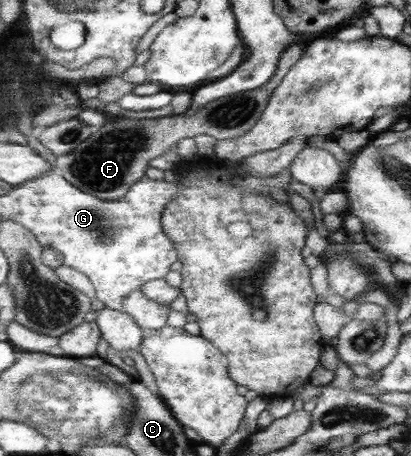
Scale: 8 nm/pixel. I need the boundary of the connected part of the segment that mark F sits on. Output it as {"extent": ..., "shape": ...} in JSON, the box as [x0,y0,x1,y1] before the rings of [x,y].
{"extent":[55,25,337,200],"shape":[[[329,25],[322,31],[297,33],[295,44],[281,55],[274,77],[261,88],[213,100],[205,108],[197,110],[193,116],[170,114],[166,117],[142,120],[122,117],[115,122],[106,123],[103,127],[94,129],[92,136],[72,154],[57,157],[55,168],[79,190],[89,192],[101,200],[119,200],[130,192],[135,183],[146,176],[151,160],[175,150],[181,140],[209,134],[219,142],[249,135],[261,121],[275,89],[282,83],[289,69],[305,54],[309,43],[319,37],[331,37],[337,30],[337,25]]]}

